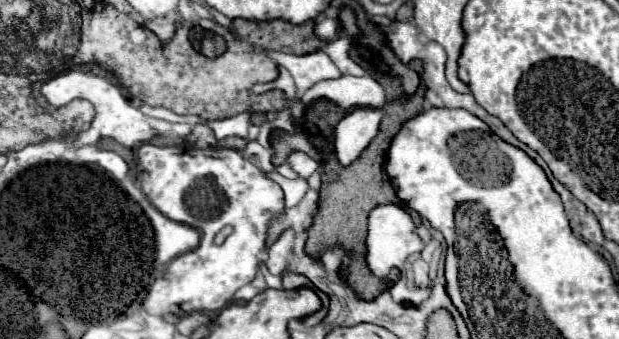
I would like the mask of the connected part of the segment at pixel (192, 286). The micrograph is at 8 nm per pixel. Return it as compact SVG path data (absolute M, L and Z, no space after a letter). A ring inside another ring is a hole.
M142 144L138 148L138 180L142 192L148 196L148 200L162 212L168 214L168 218L176 222L188 222L190 226L200 226L204 238L200 240L200 246L196 250L190 250L188 254L180 254L180 258L174 258L166 274L154 280L152 288L148 290L142 306L148 314L154 316L166 316L166 314L184 314L184 312L196 312L196 310L216 310L220 312L226 308L228 300L248 282L254 280L258 272L258 254L264 250L266 242L266 226L272 218L284 214L284 194L280 186L266 178L264 172L260 172L250 160L242 158L236 150L200 150L194 146L154 146L154 144ZM222 226L232 226L232 234L226 238L222 246L214 244L214 236L222 230Z

